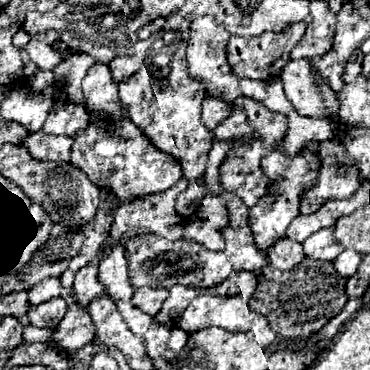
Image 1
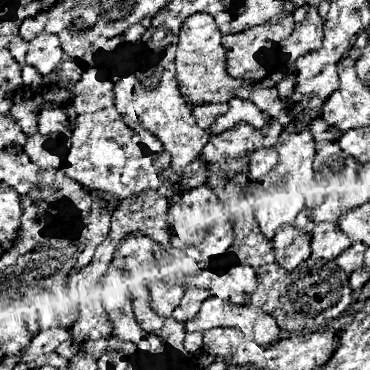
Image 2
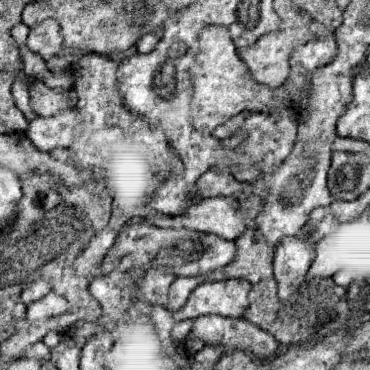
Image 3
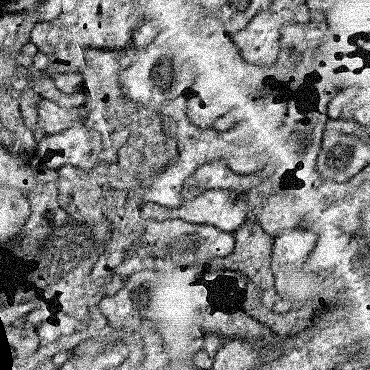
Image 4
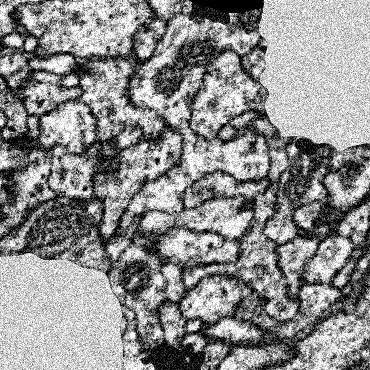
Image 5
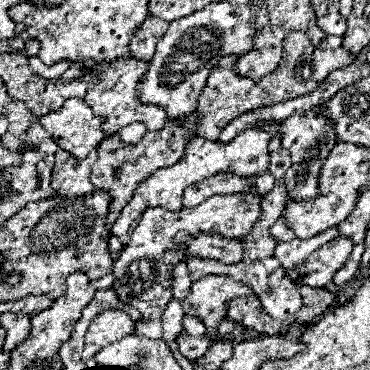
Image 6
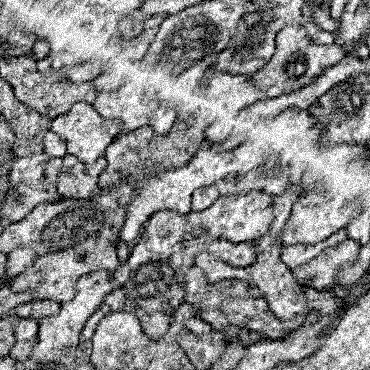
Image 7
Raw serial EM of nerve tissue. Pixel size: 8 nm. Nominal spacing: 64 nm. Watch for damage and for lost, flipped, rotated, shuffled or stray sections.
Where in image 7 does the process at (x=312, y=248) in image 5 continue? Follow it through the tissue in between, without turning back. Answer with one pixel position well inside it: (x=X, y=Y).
(x=296, y=255)

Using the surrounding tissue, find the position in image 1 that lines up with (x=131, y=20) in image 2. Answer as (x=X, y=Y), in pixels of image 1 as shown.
(x=141, y=21)

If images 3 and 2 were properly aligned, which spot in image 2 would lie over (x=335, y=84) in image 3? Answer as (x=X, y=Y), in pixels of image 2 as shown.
(x=321, y=73)

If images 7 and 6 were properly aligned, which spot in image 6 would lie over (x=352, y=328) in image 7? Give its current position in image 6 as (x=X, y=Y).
(x=345, y=324)

